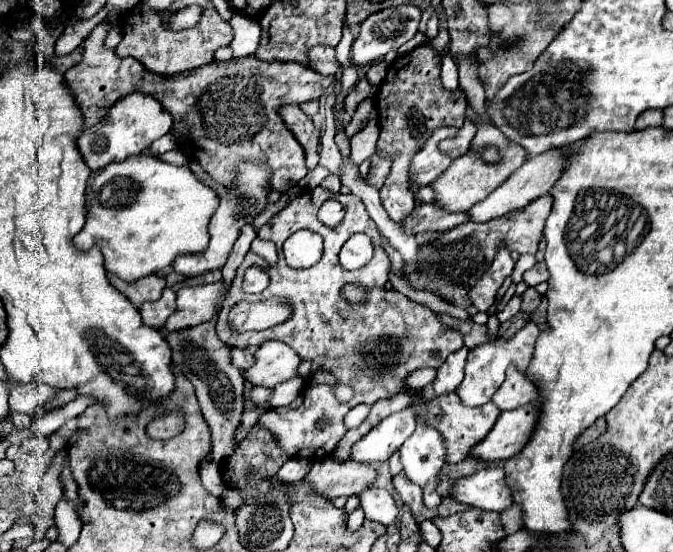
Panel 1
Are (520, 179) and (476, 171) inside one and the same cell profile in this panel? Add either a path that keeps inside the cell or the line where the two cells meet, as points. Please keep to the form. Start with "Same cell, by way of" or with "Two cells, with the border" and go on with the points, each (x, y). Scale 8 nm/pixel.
Two cells, with the border (467, 213), (477, 202), (487, 198), (495, 188), (498, 188), (505, 180), (508, 180), (509, 176), (515, 170), (518, 170), (529, 157)

